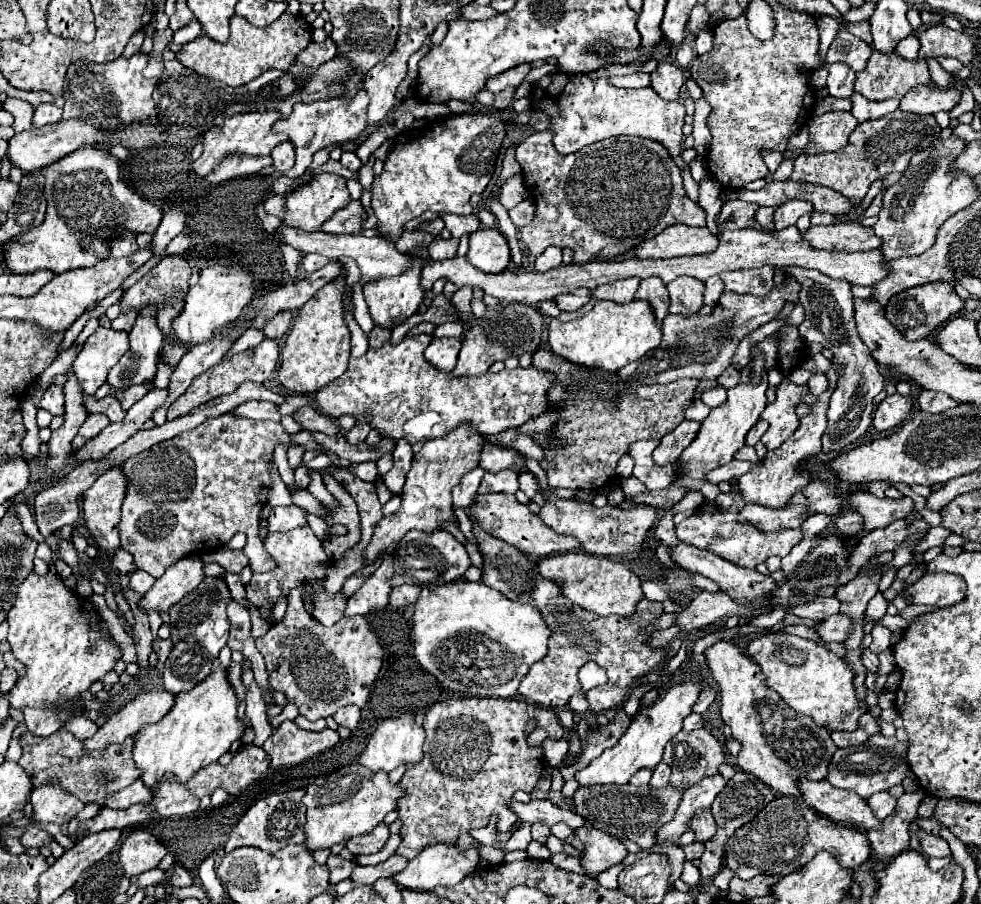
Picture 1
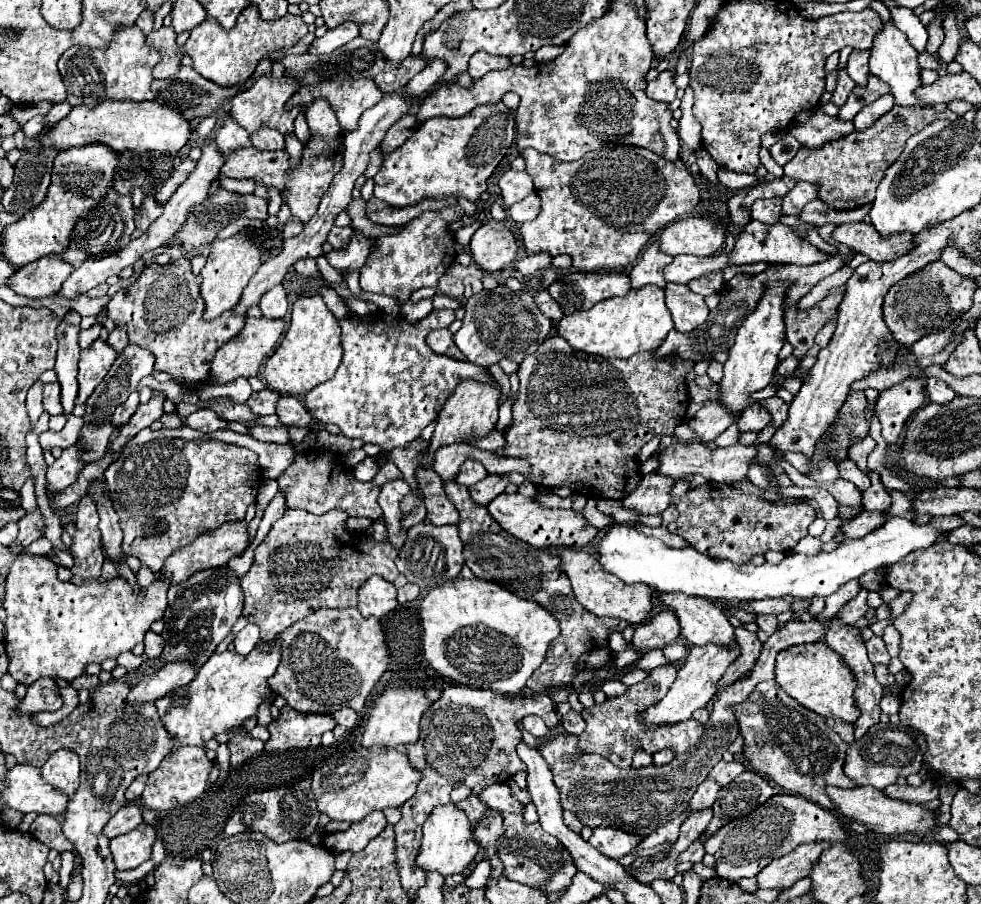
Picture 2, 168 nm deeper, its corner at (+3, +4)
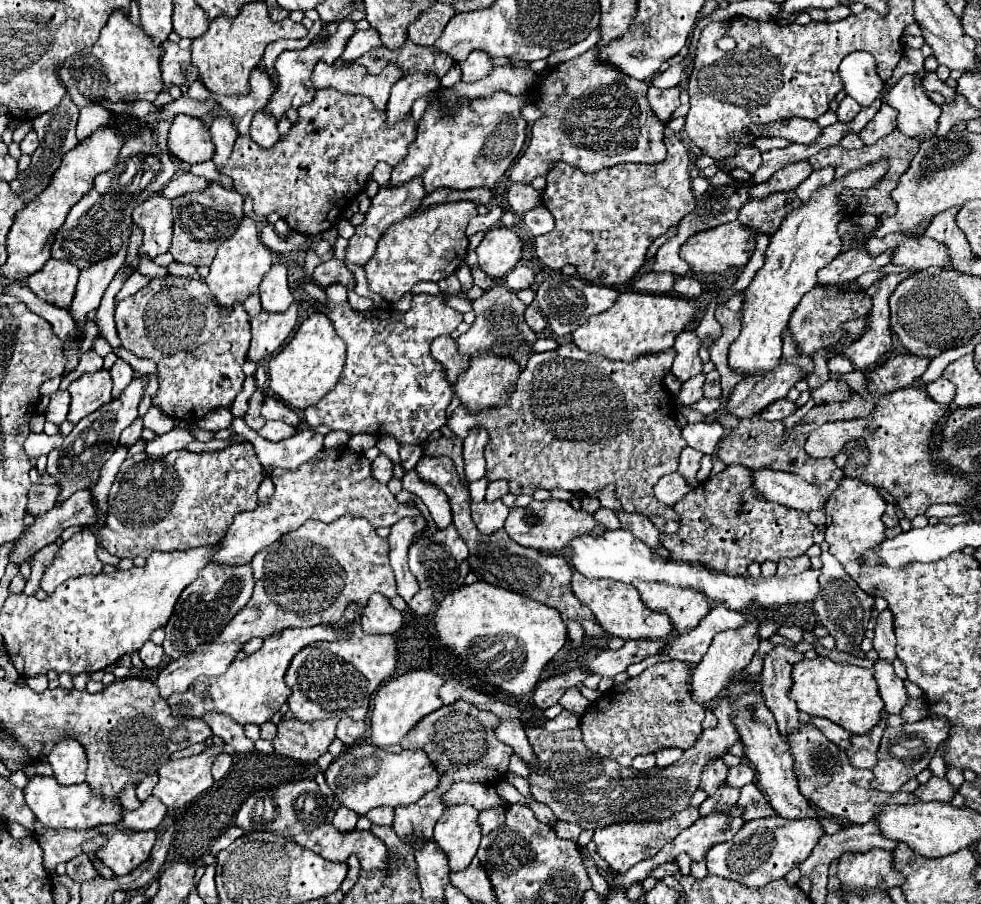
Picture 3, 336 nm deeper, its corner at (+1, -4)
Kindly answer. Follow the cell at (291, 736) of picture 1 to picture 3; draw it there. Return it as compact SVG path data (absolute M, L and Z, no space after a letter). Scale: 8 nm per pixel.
M287 712L277 724L277 736L273 740L275 752L293 760L315 762L335 740L337 722L337 718L299 722L291 712Z

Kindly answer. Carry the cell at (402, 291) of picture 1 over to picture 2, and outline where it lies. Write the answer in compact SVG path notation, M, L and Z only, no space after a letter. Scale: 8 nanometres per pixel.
M461 206L443 208L439 212L423 212L415 220L405 224L405 230L391 236L377 238L375 254L367 260L367 264L361 268L361 288L365 292L377 292L395 298L399 304L405 304L409 296L427 286L437 290L439 278L447 272L449 264L453 264L455 250L453 250L453 238L447 232L447 224L457 220L457 216L463 216Z

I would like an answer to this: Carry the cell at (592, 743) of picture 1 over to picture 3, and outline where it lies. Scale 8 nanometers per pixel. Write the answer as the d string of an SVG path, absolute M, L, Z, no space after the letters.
M681 660L657 662L639 676L615 684L601 694L581 718L583 744L599 752L599 756L615 760L621 766L631 766L637 754L655 754L661 748L693 746L701 734L705 708L689 696L691 666Z

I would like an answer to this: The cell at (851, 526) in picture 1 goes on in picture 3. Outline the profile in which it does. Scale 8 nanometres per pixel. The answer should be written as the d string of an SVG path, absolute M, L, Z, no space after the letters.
M799 556L799 558L785 558L781 562L777 562L777 574L775 576L793 576L793 574L801 574L809 568L809 558L807 556Z

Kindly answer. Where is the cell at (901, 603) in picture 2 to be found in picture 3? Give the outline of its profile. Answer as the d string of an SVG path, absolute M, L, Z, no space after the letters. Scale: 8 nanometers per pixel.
M889 610L879 612L873 636L873 648L877 650L881 660L893 662L895 656L895 632L893 632L893 614Z

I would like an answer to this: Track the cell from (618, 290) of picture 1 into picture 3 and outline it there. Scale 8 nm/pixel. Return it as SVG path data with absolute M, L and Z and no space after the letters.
M555 274L545 278L535 294L535 302L537 308L541 310L541 314L547 318L549 328L557 334L557 336L567 336L571 332L575 332L581 324L585 324L589 320L589 316L605 312L607 308L611 308L617 300L617 290L615 288L607 288L607 286L597 286L597 284L585 284L585 280L573 278L573 276L563 276L563 274Z

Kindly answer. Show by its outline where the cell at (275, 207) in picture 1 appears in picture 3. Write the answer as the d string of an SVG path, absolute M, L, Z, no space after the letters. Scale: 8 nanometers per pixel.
M213 180L201 192L187 192L173 200L173 242L169 252L175 262L193 264L193 266L209 266L215 256L215 248L225 242L243 220L243 196L223 188L221 182Z

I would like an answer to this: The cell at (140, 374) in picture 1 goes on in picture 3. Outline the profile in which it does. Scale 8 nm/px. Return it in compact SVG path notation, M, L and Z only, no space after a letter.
M135 378L117 400L101 406L99 410L83 418L79 424L75 424L73 432L65 436L63 448L55 450L55 458L47 460L47 474L55 478L55 484L61 488L57 496L57 504L65 502L77 490L91 488L93 484L97 484L105 460L109 460L109 456L113 454L113 448L117 448L119 444L121 432L127 426L131 426L133 420L137 418L137 406L143 396L143 390L145 390L145 378Z

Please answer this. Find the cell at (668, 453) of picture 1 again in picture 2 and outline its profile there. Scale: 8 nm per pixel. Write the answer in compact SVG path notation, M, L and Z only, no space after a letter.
M711 402L703 406L693 420L689 420L689 428L697 432L697 440L701 444L715 440L723 430L727 430L735 422L735 416L727 412L719 402Z

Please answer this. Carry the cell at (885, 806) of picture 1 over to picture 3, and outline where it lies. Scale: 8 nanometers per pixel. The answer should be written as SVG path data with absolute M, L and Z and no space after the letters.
M933 776L927 784L921 784L917 790L915 790L915 796L921 800L921 802L951 802L953 796L957 794L957 790L949 784L947 778L939 778L939 776Z

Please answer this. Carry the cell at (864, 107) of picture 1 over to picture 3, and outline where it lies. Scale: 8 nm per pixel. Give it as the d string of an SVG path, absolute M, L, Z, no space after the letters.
M883 104L881 110L873 116L873 120L859 132L861 140L865 144L875 144L879 138L883 138L885 134L893 132L897 128L897 110L891 108L889 104Z

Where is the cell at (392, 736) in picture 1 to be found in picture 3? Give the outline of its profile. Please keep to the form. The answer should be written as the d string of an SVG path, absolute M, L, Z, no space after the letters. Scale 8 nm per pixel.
M419 668L411 670L407 674L401 674L397 678L387 680L375 694L373 702L373 712L371 712L371 742L377 746L391 746L399 744L399 740L427 714L435 712L437 708L443 706L443 700L439 698L439 688L445 680L429 670L429 668Z

